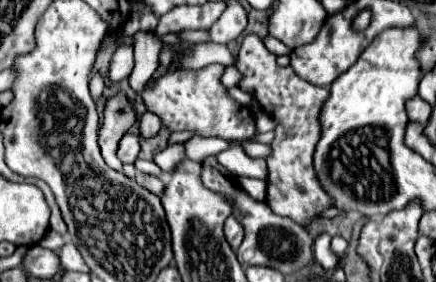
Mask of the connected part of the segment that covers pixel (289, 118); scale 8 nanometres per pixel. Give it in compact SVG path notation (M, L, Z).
M247 34L243 38L241 50L237 54L235 60L235 68L241 72L241 82L239 88L247 94L251 94L261 108L277 122L275 126L275 138L271 142L271 154L267 158L267 166L269 166L269 178L267 178L267 204L271 206L271 210L279 216L289 216L295 222L299 222L301 226L307 226L319 212L331 208L331 200L327 198L327 194L323 194L323 190L319 190L319 182L315 182L315 170L313 170L313 152L315 152L315 144L319 140L319 108L323 106L323 102L327 100L329 90L327 88L319 88L309 84L307 80L299 78L291 66L277 66L275 62L275 54L271 54L265 46L263 40L255 34Z

